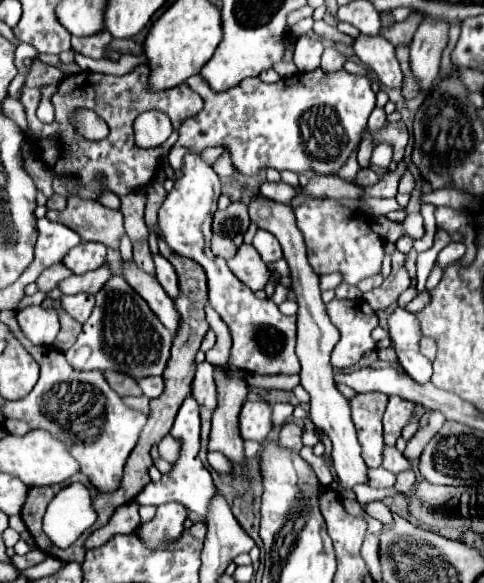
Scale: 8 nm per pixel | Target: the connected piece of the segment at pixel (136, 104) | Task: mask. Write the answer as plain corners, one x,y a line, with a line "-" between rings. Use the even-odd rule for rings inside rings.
136,66
130,74
124,76
110,76
110,74
98,74
98,72
80,72
70,78
64,78
64,82
58,86
58,92
52,96
52,104
56,108
56,116
52,124
44,124
36,118
36,108
40,104
42,92
38,88
24,88
22,90
22,104
26,108
28,124
30,124
30,134
32,142
38,148
38,154
42,156
44,164
50,168
54,174
54,192
66,196
64,188
64,178
66,176
78,176
82,180
82,190
78,196
82,198
96,198
98,192
102,190
112,190
118,196
134,192
134,188
144,188
154,180
158,168
160,168
160,156
172,148
172,144
178,140
178,128
180,124
196,116
202,110
202,98
188,88
188,84
180,84
170,90
150,90
148,84
148,68
146,66
-
74,110
92,110
96,112
110,128
110,134
104,140
88,140
80,136
74,128
72,114
-
146,110
160,110
166,112
172,120
174,132
172,136
160,144
158,148
148,148
142,150
134,144
134,134
132,134
132,122
136,120
138,114
-
96,174
106,176
106,184
102,186
100,182
94,180

